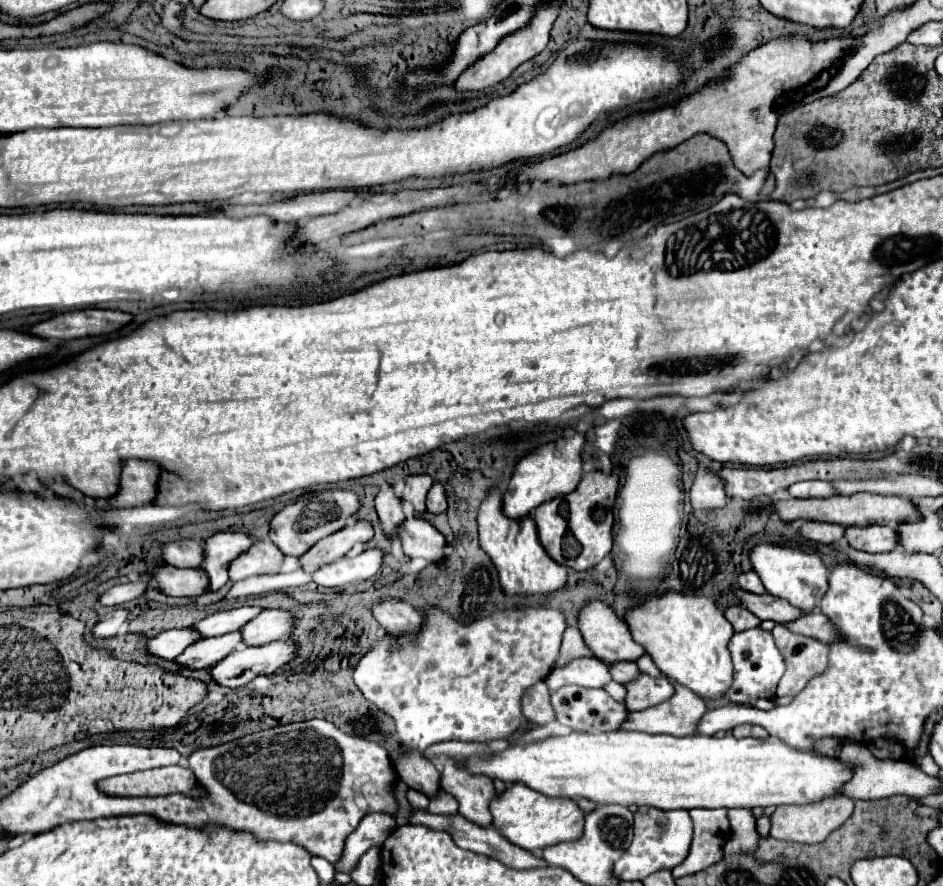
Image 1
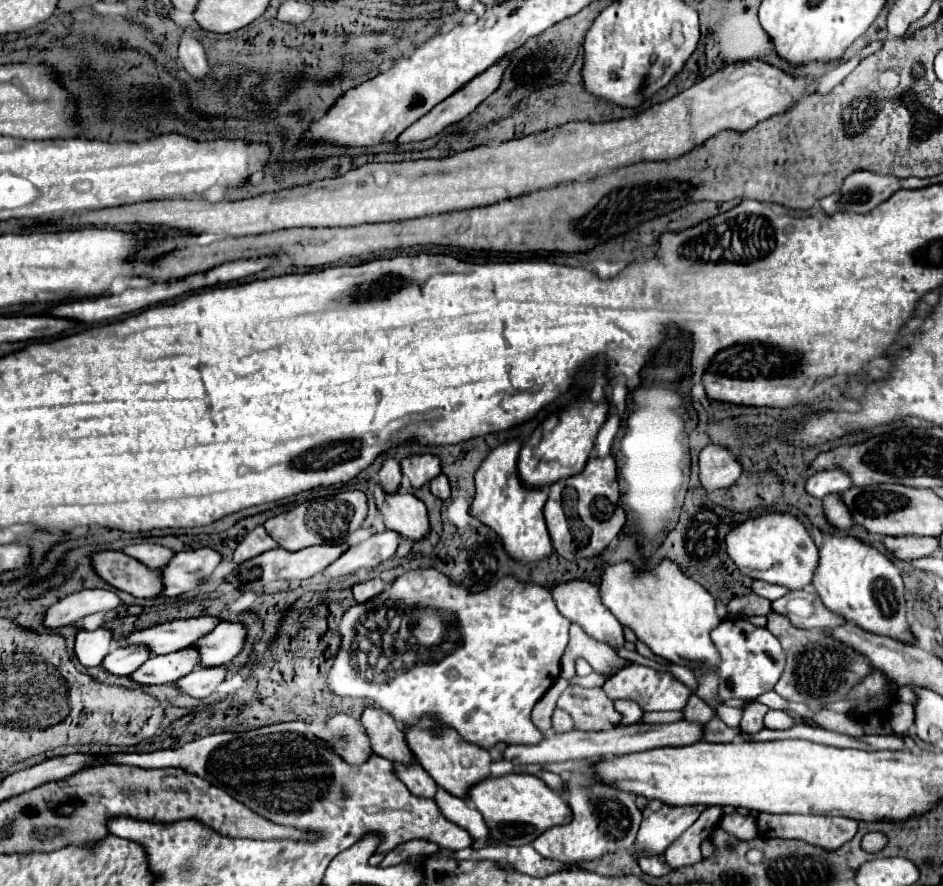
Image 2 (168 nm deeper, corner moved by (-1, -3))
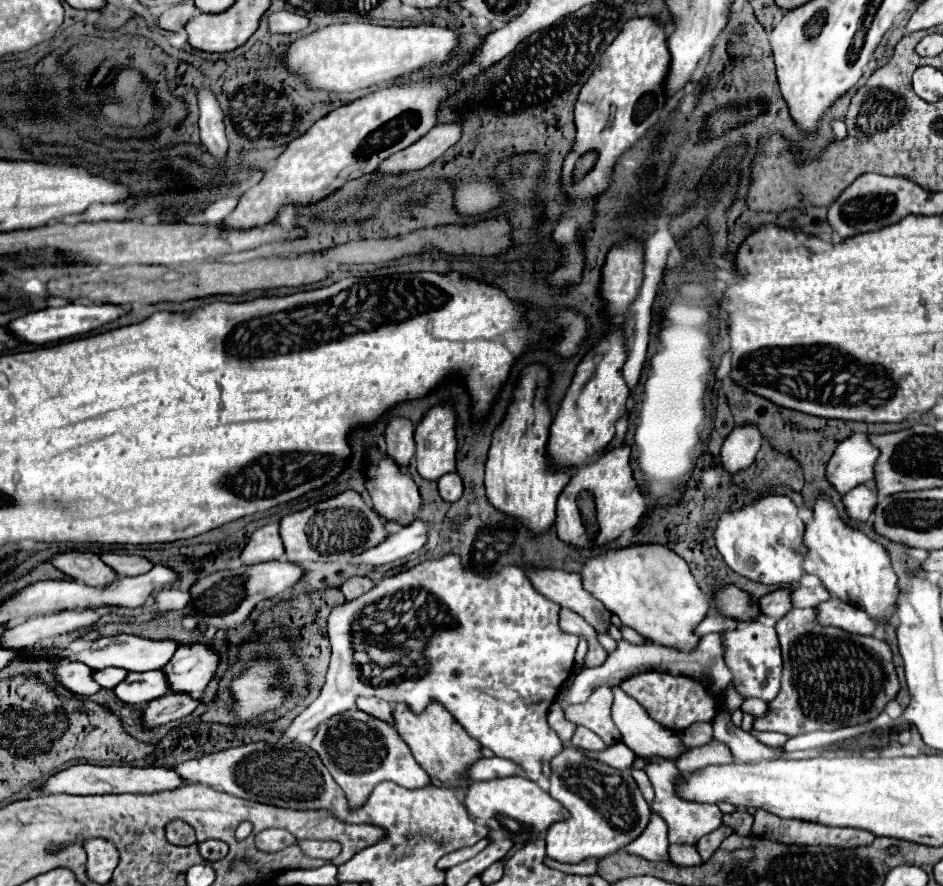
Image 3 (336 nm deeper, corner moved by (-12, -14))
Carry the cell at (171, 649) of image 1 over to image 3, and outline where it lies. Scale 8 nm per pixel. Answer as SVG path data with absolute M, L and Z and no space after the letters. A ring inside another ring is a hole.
M105 668L105 670L97 670L93 674L93 678L99 682L99 686L103 688L115 688L117 684L121 684L121 680L125 680L129 672L125 672L123 668Z

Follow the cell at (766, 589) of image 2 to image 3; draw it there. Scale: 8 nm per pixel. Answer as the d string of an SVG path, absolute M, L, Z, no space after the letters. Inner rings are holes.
M801 580L801 586L791 588L791 604L793 608L813 608L825 600L829 600L829 592L823 588L821 581Z

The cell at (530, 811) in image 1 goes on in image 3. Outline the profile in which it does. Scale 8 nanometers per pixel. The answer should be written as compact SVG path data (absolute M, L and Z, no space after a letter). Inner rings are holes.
M523 776L469 784L465 794L465 806L469 814L481 818L495 836L513 840L513 844L525 844L529 840L535 840L549 830L549 824L569 818L569 812L565 812L565 808L557 800L553 800L549 792L539 788L537 782L531 782Z

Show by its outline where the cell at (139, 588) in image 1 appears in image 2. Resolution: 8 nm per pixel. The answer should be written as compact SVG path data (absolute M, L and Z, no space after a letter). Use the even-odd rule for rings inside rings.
M104 589L76 591L46 609L44 627L58 629L58 627L70 625L78 617L92 615L92 613L106 613L116 609L118 605L120 605L120 599L112 591L104 591Z

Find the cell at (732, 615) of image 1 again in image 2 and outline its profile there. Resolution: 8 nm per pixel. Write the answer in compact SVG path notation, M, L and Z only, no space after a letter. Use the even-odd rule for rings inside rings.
M750 593L750 595L744 595L744 597L734 597L730 603L728 603L728 611L730 613L738 613L738 615L766 615L770 613L770 601L756 595L756 593Z

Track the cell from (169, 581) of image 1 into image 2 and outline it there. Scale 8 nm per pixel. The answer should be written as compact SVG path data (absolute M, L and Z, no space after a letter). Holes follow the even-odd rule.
M98 551L90 555L90 565L94 573L118 591L130 593L134 597L158 597L162 583L158 581L158 571L148 571L146 565L126 557L120 551Z

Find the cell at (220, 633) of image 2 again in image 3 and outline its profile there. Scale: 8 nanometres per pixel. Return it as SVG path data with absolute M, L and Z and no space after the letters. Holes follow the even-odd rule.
M191 642L177 648L173 660L163 668L173 692L201 694L219 668L219 654L209 644Z

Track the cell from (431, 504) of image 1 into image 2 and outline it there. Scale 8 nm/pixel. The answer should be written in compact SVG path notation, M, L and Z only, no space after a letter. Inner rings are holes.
M438 475L438 477L434 477L430 483L428 483L428 487L430 487L430 491L432 491L432 495L436 495L438 499L442 499L442 501L446 501L448 497L450 497L450 485L448 485L448 477L446 475Z

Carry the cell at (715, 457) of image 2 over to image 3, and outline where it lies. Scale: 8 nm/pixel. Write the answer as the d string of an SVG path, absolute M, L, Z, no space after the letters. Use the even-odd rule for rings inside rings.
M737 426L721 446L721 468L735 476L747 470L761 448L761 434L755 426Z

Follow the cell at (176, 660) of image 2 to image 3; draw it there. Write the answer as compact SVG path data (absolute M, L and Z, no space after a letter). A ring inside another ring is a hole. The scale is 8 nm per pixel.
M163 670L151 672L129 672L129 676L115 688L119 700L131 706L147 704L153 698L161 698L169 692L169 680Z

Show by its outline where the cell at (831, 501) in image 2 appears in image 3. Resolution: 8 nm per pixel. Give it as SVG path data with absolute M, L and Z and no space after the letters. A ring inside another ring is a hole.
M857 486L843 496L843 504L851 520L867 522L877 504L877 494L867 486Z

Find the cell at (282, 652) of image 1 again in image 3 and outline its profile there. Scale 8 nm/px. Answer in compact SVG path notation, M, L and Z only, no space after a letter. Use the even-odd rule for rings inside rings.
M169 692L161 698L147 702L147 706L143 708L143 720L145 720L145 726L149 728L161 726L171 720L189 716L197 706L199 706L199 700L193 698L191 694L185 696L183 692Z

